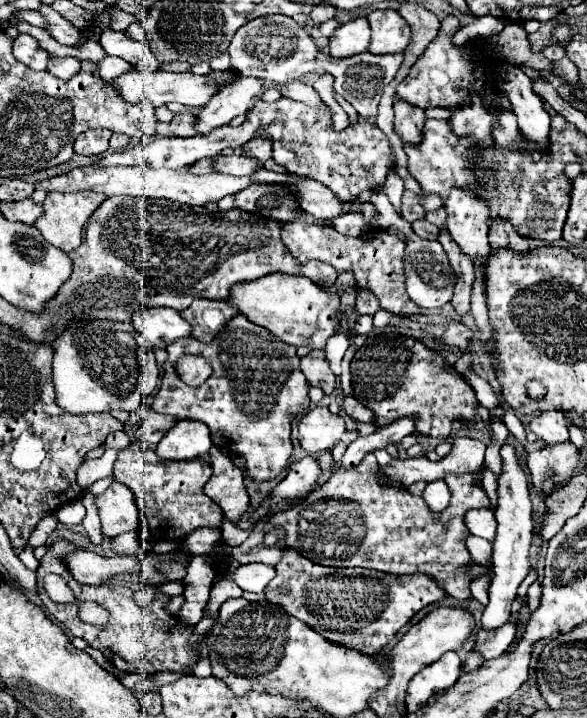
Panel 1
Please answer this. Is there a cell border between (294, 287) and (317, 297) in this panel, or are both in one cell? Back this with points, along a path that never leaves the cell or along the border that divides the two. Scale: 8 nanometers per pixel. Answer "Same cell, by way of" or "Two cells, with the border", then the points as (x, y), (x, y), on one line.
Same cell, by way of (306, 287)

